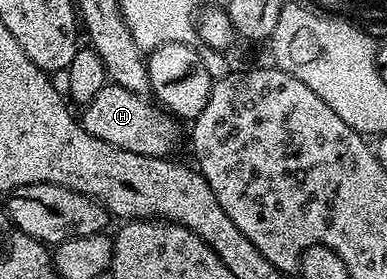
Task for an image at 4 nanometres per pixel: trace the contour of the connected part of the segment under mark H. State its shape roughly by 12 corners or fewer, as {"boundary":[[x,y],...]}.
{"boundary":[[106,83],[83,127],[126,152],[169,158],[181,122]]}

